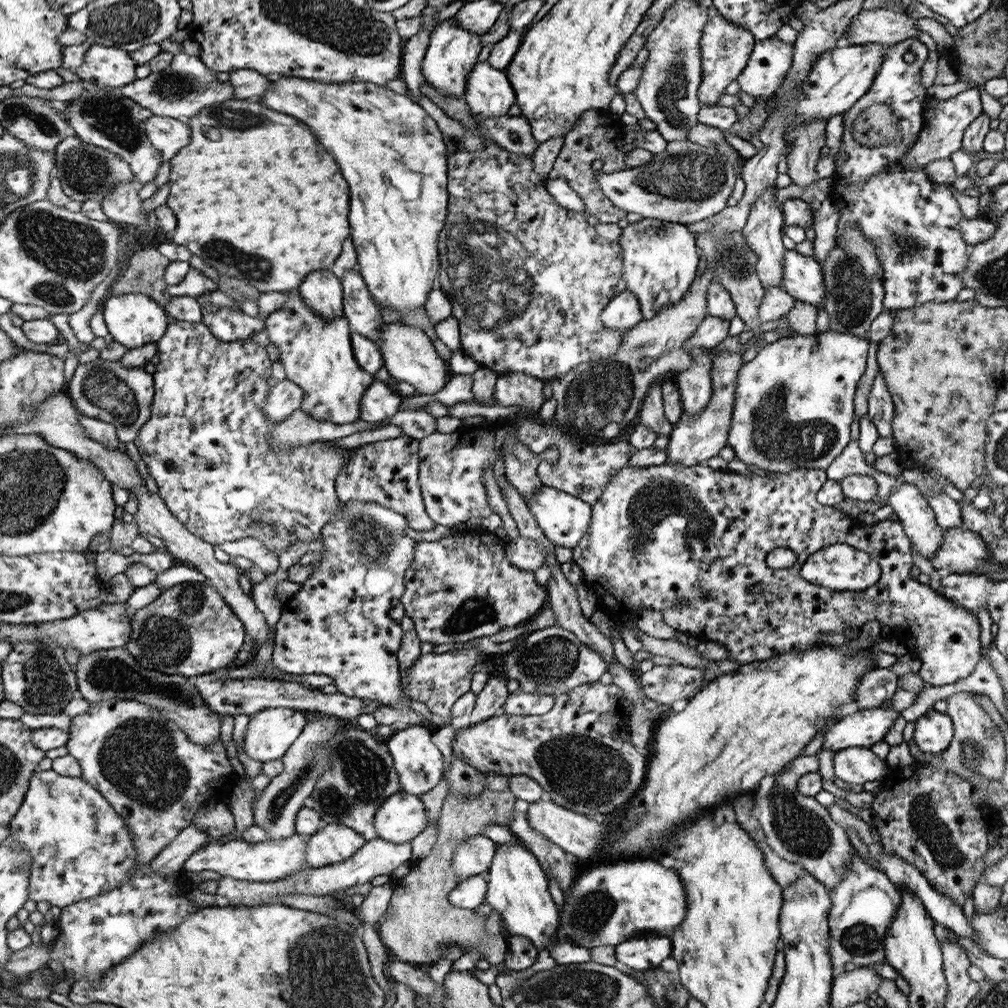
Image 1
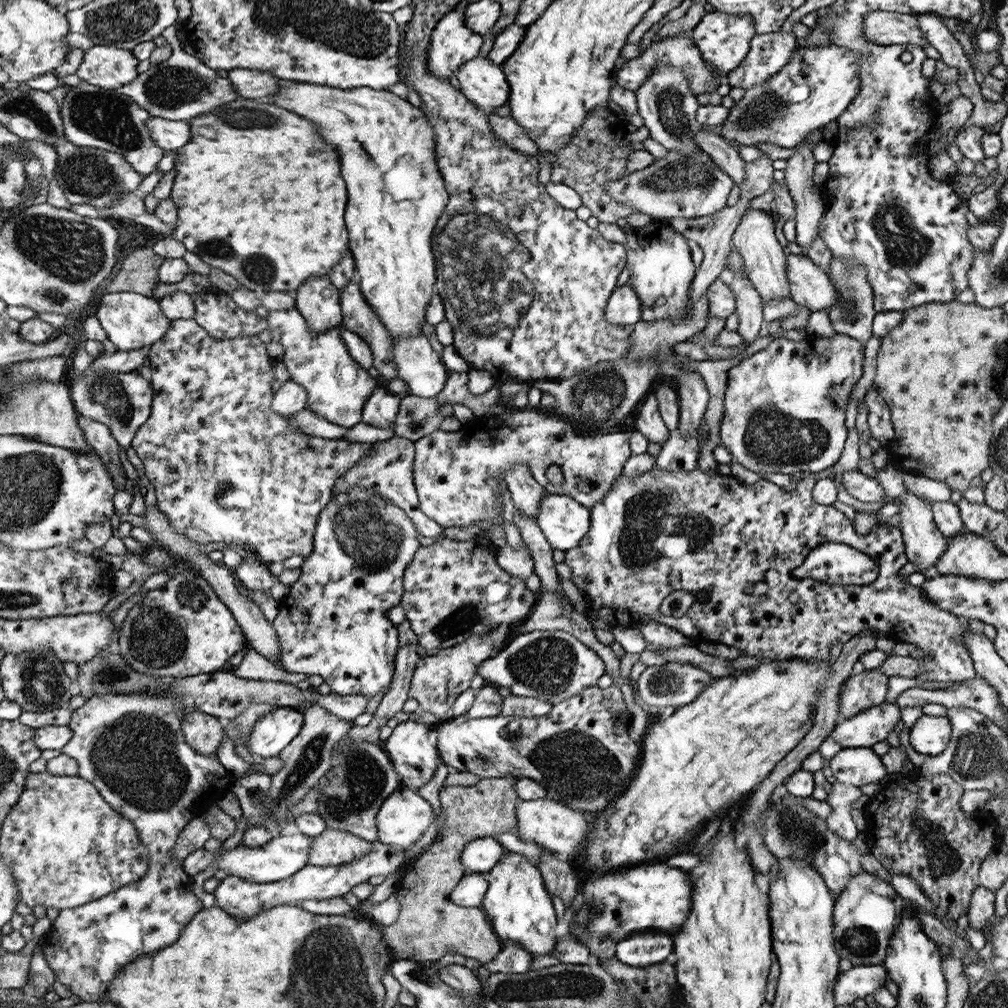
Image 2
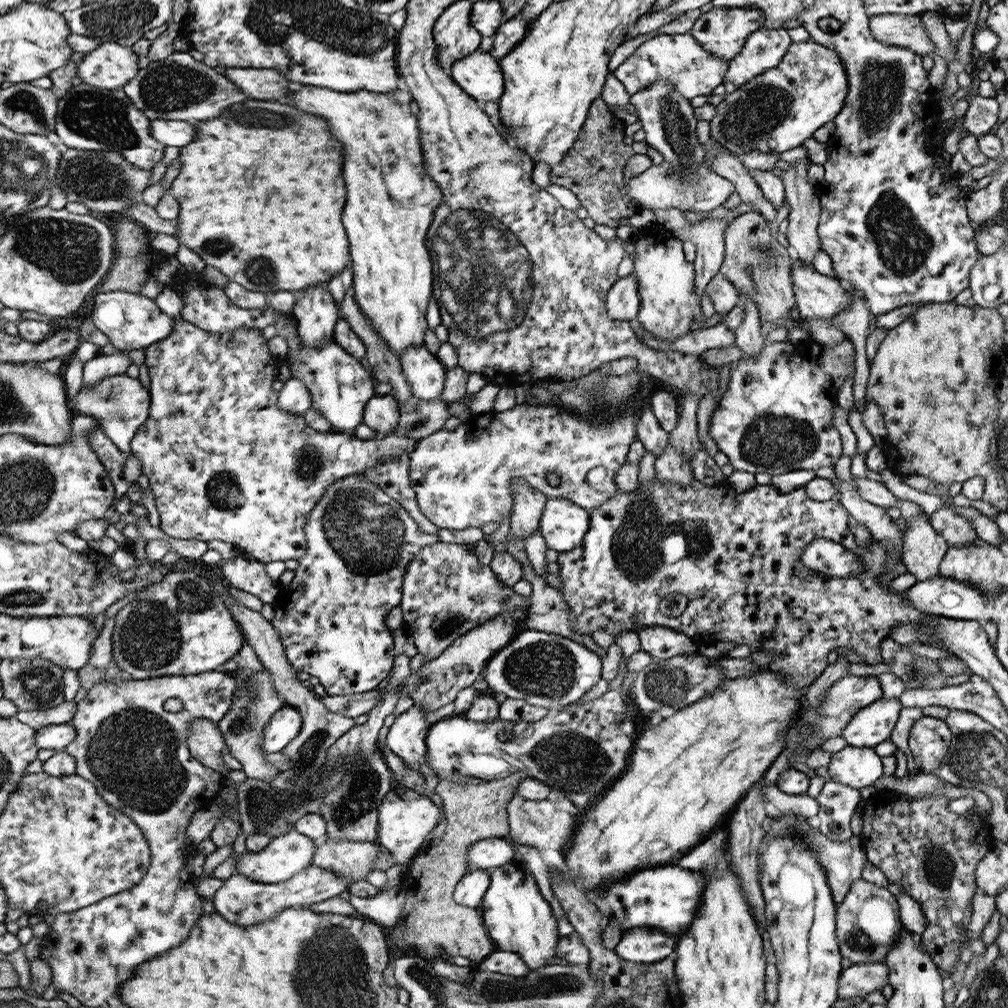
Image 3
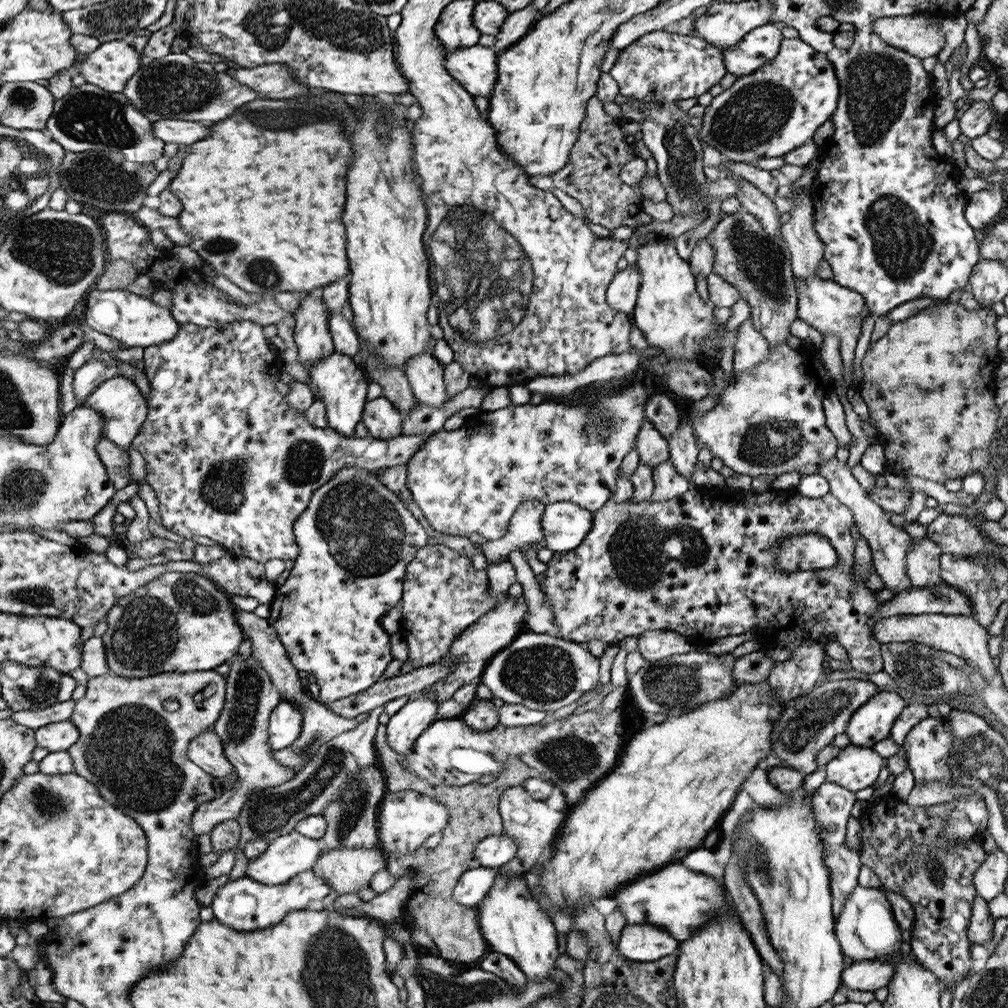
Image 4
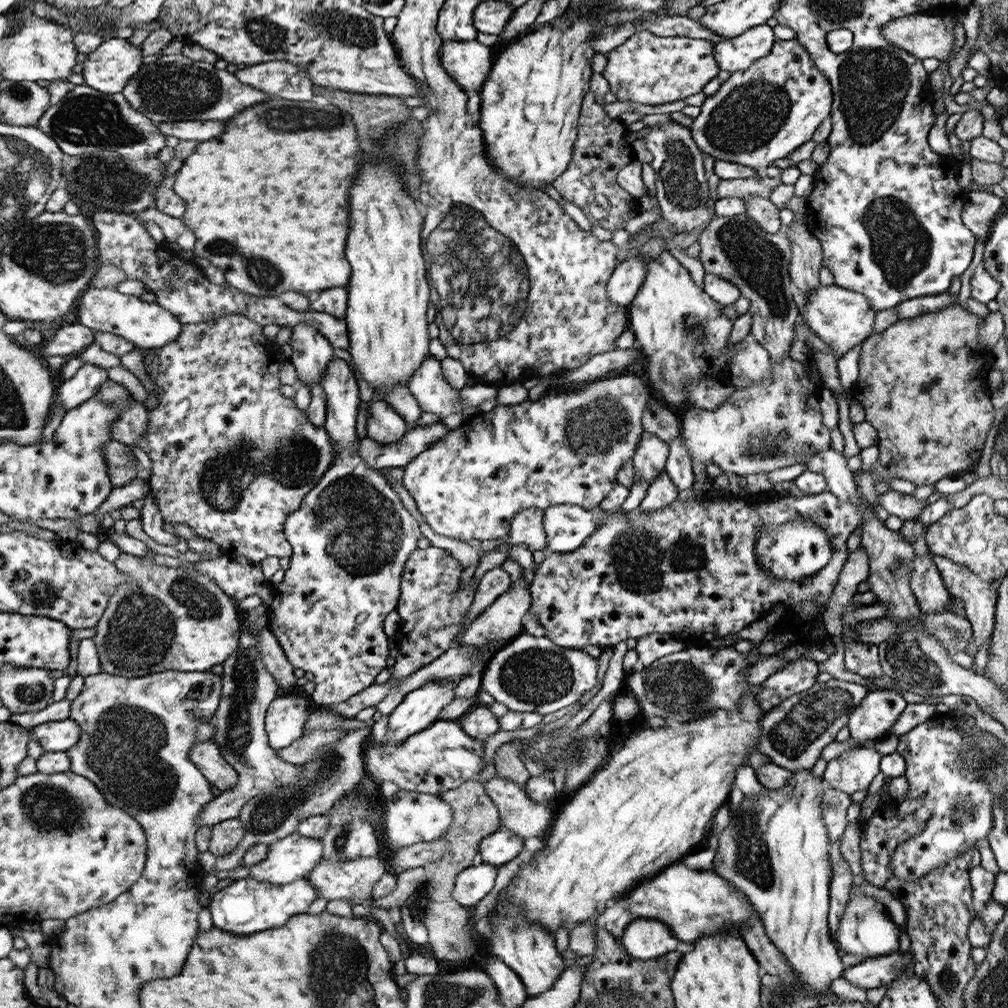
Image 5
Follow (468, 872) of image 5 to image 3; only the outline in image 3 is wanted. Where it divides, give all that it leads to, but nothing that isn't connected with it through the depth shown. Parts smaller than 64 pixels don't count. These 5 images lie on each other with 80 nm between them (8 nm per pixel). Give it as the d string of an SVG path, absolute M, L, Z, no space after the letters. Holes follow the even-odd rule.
M482 869L468 871L456 885L453 892L453 898L458 904L462 904L462 906L480 908L490 881L490 871Z

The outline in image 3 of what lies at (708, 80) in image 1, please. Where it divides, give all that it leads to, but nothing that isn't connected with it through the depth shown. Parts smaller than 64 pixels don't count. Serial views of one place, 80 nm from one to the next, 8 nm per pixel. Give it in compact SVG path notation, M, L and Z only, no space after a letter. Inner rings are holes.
M713 7L710 12L702 14L696 23L692 26L690 34L696 38L699 43L712 56L723 58L730 64L730 59L737 57L745 49L750 34L757 33L764 23L764 14L756 8L734 8L734 7Z

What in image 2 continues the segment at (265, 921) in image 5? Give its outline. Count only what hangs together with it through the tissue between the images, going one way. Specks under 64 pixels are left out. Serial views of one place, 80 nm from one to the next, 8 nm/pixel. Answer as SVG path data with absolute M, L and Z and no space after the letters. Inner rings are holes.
M373 842L372 850L362 858L343 864L342 866L314 866L307 864L300 872L293 874L284 881L257 883L250 882L237 876L228 875L221 880L214 891L216 904L224 911L228 910L234 918L250 918L262 910L270 910L276 906L296 905L301 900L326 900L328 898L344 897L347 892L357 885L368 881L371 876L382 874L384 876L404 868L409 860L404 850L388 846L383 842Z

